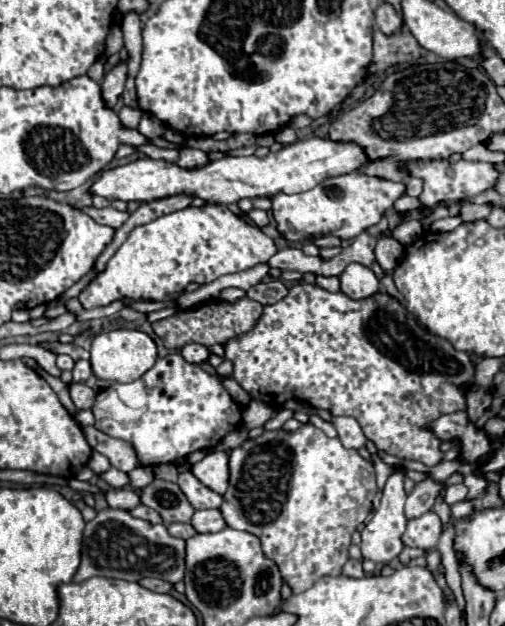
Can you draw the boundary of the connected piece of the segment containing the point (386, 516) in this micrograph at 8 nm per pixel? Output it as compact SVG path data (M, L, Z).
M397 466L395 472L385 482L385 488L383 488L383 494L381 494L381 504L379 504L377 512L373 514L373 518L369 520L369 524L361 532L361 538L363 538L363 542L361 542L363 558L373 560L377 564L389 564L403 550L401 536L403 536L405 526L407 526L407 518L403 514L403 504L405 504L405 498L407 498L405 490L403 490L403 480L405 480L403 466Z

